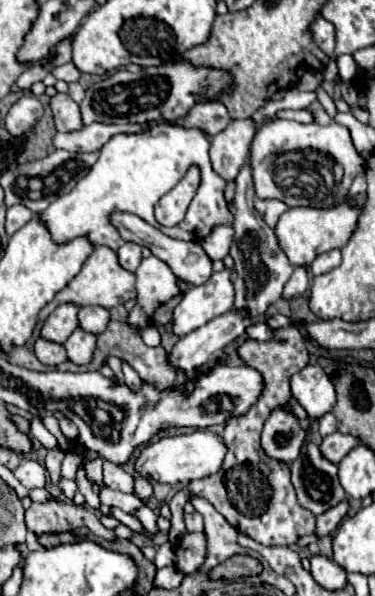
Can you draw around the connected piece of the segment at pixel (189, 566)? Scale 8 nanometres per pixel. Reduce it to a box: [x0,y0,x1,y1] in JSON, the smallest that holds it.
[177,533,205,573]

